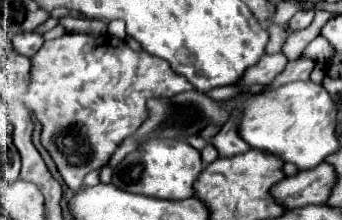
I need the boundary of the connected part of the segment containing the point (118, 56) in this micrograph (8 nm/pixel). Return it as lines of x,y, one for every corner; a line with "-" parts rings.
64,34
56,40
44,42
44,46
30,58
30,84
28,92
22,94
22,104
34,112
38,122
42,124
40,142
52,156
62,180
70,190
78,190
88,172
100,170
108,164
110,156
118,148
118,144
138,130
142,120
146,118
146,100
152,96
172,96
192,86
188,80
172,72
166,60
150,56
148,52
132,50
124,40
102,34

